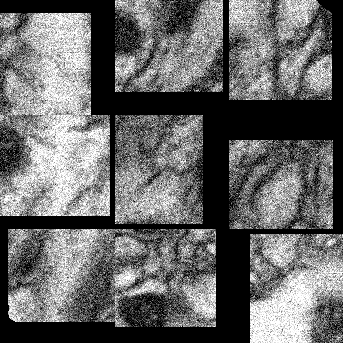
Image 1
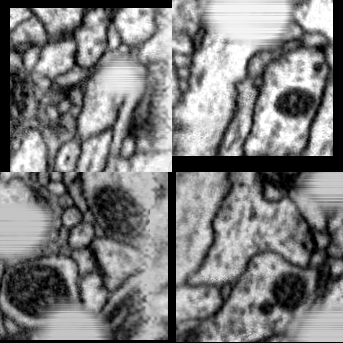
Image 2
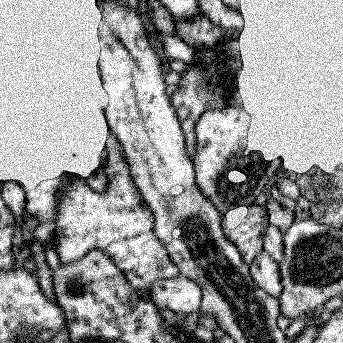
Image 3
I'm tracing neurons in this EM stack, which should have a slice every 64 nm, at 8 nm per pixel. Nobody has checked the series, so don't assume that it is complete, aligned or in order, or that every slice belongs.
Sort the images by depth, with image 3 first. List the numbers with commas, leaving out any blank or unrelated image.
3, 2, 1

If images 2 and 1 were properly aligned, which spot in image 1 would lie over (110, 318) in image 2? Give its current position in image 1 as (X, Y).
(107, 283)

